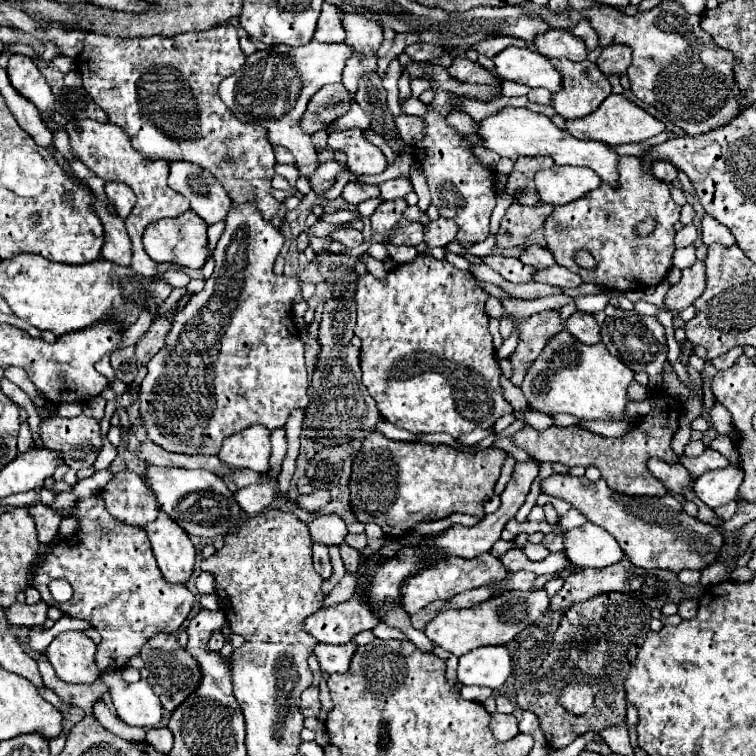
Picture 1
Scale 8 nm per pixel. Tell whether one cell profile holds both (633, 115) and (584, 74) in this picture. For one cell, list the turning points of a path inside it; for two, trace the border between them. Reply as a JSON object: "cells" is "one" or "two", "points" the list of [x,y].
{"cells":"two","points":[[567,121],[589,116],[612,93]]}

